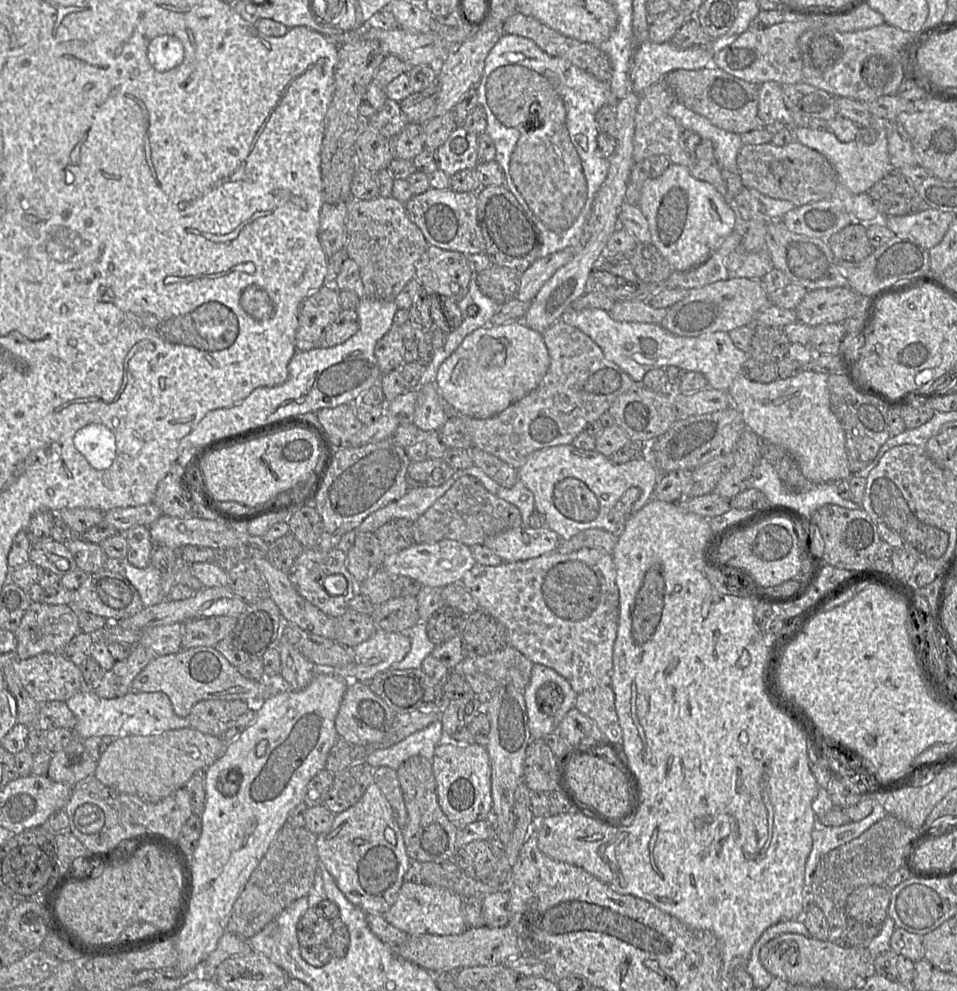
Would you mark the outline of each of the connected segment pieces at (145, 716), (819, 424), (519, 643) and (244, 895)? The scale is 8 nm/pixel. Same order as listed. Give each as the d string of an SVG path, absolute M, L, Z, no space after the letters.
M82 676L81 691L77 692L71 698L65 701L68 708L76 716L77 723L73 729L75 738L84 740L91 736L101 737L103 739L115 739L124 736L146 736L161 733L167 730L189 728L190 721L188 717L177 716L168 696L163 692L131 692L117 698L101 698L89 685L87 685Z
M808 368L797 376L776 379L770 383L758 383L739 374L727 392L734 405L742 414L744 423L763 442L781 447L796 461L802 475L812 483L836 482L849 479L852 475L846 453L845 432L831 409L828 389L828 375Z
M582 548L573 552L555 550L536 558L517 562L502 562L497 566L483 566L476 564L464 574L461 584L471 594L479 607L478 609L487 612L505 626L508 632L510 646L522 653L533 664L540 664L555 670L568 681L577 694L588 689L608 685L611 686L613 667L612 655L614 642L617 636L619 600L619 590L616 585L616 569L612 554L602 549Z
M285 823L233 905L227 932L250 940L299 898L307 897L319 870L317 835Z

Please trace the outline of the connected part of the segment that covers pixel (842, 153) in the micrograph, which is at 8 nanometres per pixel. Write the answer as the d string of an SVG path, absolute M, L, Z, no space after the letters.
M808 126L799 127L793 134L795 141L823 154L833 165L837 173L838 184L845 186L853 193L868 192L892 168L884 128L878 129L877 139L872 144L867 144L860 139L844 143L839 141L830 130L818 131Z

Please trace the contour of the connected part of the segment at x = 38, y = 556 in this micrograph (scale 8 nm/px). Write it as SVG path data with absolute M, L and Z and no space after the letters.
M53 539L31 545L30 561L41 568L51 570L59 577L77 568L75 559L66 544Z

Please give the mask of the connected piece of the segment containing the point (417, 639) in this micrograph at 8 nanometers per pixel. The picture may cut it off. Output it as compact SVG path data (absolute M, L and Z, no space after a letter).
M418 621L405 632L411 640L410 650L400 662L393 664L389 669L421 668L424 658L430 655L436 646L427 635L426 622Z

